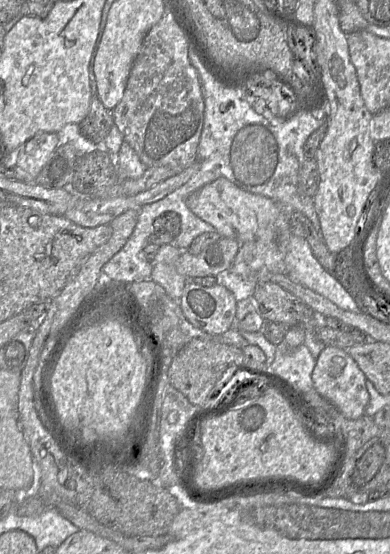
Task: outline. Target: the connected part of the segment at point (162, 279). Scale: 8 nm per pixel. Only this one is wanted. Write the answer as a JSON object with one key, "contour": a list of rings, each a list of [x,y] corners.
{"contour":[[[174,244],[161,246],[152,263],[151,273],[151,280],[162,286],[167,295],[178,302],[187,282],[187,278],[175,267],[175,262],[182,252],[183,250]]]}

